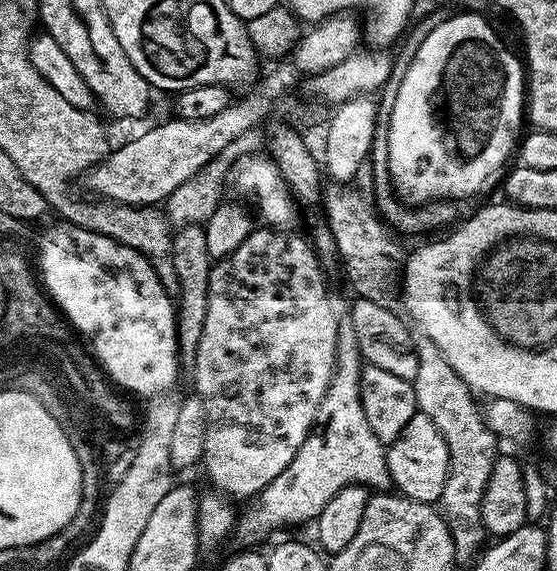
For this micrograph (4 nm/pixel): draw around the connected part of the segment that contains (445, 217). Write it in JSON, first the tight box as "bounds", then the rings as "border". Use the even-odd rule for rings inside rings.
{"bounds":[372,31,480,237],"border":[[[408,31],[401,36],[400,42],[397,44],[397,47],[399,46],[398,52],[393,52],[392,55],[388,81],[380,88],[380,94],[376,99],[378,124],[374,130],[374,149],[372,152],[372,167],[374,163],[374,195],[372,194],[372,202],[378,214],[382,216],[383,223],[399,236],[426,235],[422,237],[430,237],[435,233],[445,232],[447,229],[457,227],[459,223],[465,223],[468,217],[475,215],[480,206],[479,200],[474,197],[469,199],[440,199],[432,203],[411,205],[398,198],[394,189],[394,182],[390,179],[386,130],[390,124],[392,105],[396,105],[396,93],[400,93],[400,81],[404,81],[404,76],[408,73],[408,65],[412,65],[412,61],[416,57],[416,49],[420,49],[420,45],[424,45],[426,38],[428,38],[426,35],[412,35]]]}

